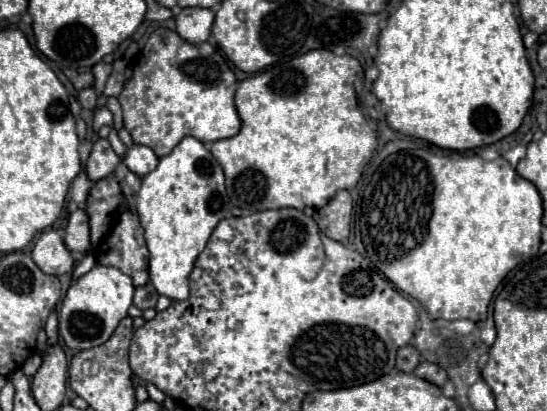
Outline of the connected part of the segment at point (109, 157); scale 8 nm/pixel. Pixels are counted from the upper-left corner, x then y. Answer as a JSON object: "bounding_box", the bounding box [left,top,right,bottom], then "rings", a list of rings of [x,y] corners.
{"bounding_box":[87,139,121,181],"rings":[[[99,139],[93,145],[89,161],[87,161],[87,175],[89,175],[91,181],[99,181],[99,179],[111,175],[119,163],[121,163],[121,159],[111,149],[109,141],[107,139]]]}

